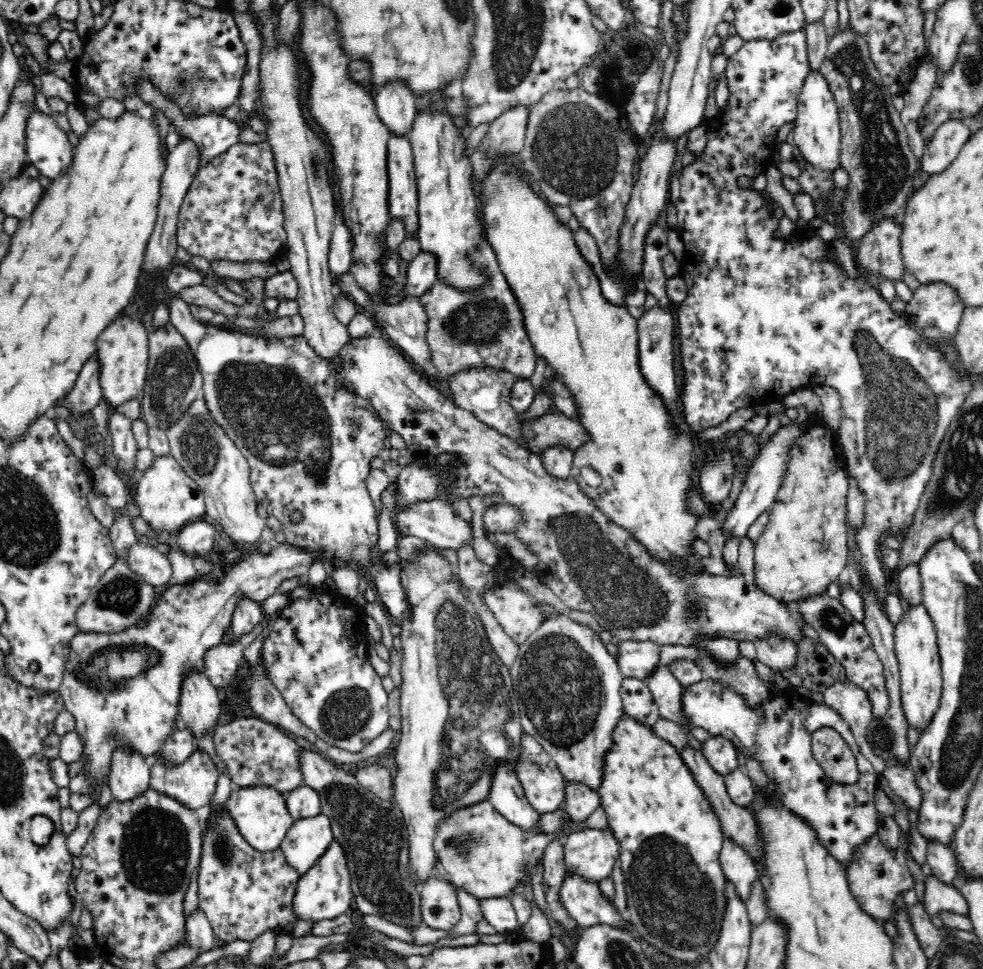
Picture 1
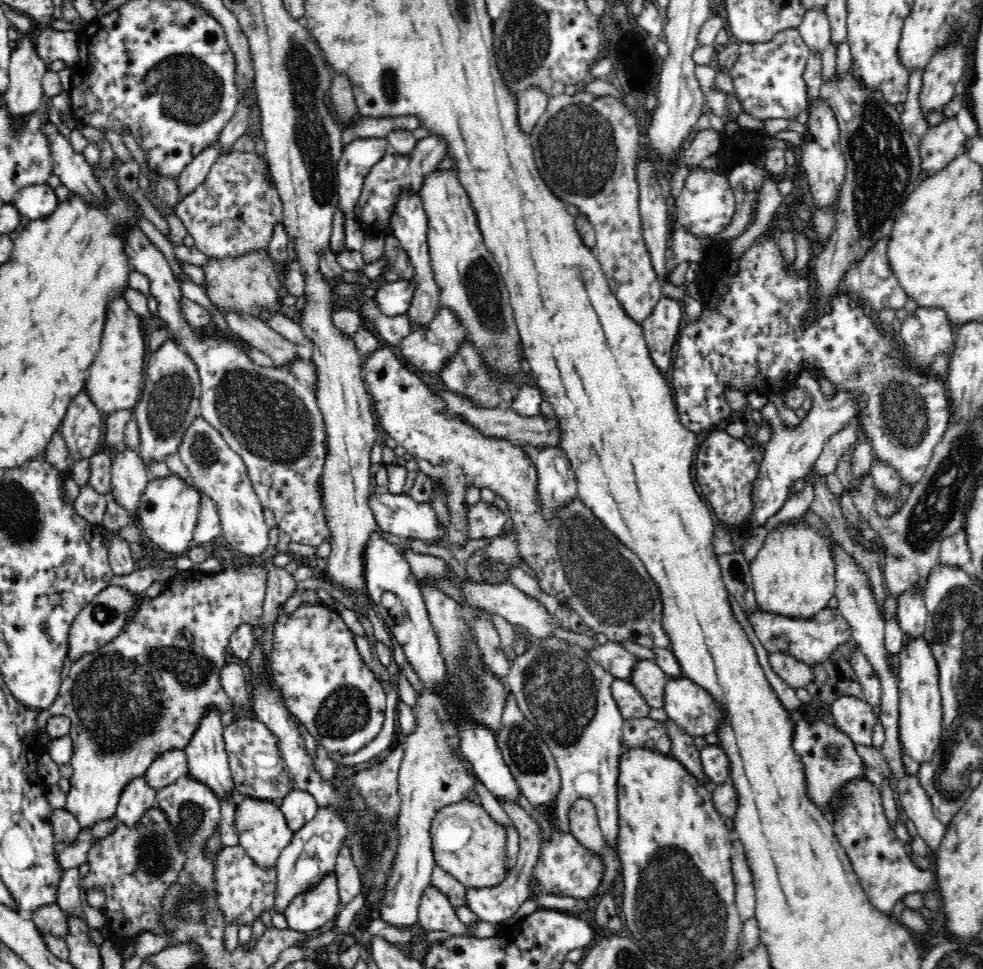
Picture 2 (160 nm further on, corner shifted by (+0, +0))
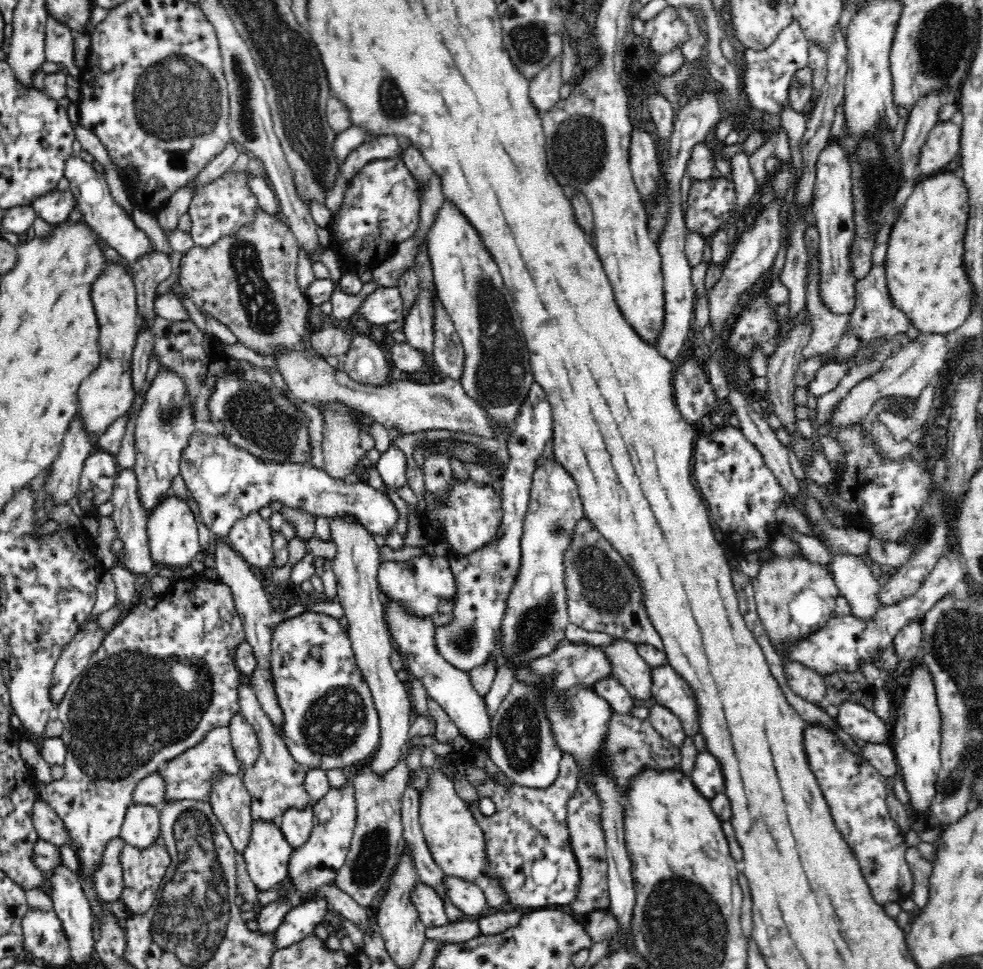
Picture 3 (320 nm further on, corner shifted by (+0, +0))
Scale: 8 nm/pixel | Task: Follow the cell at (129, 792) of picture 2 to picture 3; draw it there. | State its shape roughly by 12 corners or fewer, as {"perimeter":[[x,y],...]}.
{"perimeter":[[132,802],[119,832],[147,847],[160,834],[158,807]]}

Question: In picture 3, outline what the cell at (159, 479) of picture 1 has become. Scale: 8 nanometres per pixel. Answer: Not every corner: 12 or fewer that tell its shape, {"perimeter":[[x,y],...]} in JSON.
{"perimeter":[[164,493],[147,512],[157,569],[184,568],[202,550],[187,500]]}

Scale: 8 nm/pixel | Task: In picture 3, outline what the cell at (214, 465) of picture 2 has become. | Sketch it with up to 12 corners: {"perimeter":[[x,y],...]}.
{"perimeter":[[258,511],[238,517],[228,542],[268,570],[273,530]]}

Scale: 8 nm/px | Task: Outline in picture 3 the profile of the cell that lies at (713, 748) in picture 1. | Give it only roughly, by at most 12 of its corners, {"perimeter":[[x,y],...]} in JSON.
{"perimeter":[[697,754],[689,775],[709,799],[725,792],[720,761]]}

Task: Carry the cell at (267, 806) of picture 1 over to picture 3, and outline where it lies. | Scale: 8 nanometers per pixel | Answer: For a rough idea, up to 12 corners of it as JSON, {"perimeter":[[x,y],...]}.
{"perimeter":[[252,818],[242,854],[259,891],[287,876],[279,820]]}

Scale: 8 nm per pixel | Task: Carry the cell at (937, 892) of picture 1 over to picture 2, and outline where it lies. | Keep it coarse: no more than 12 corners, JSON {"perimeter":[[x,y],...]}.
{"perimeter":[[846,784],[833,828],[877,912],[937,878],[906,853],[882,787]]}

